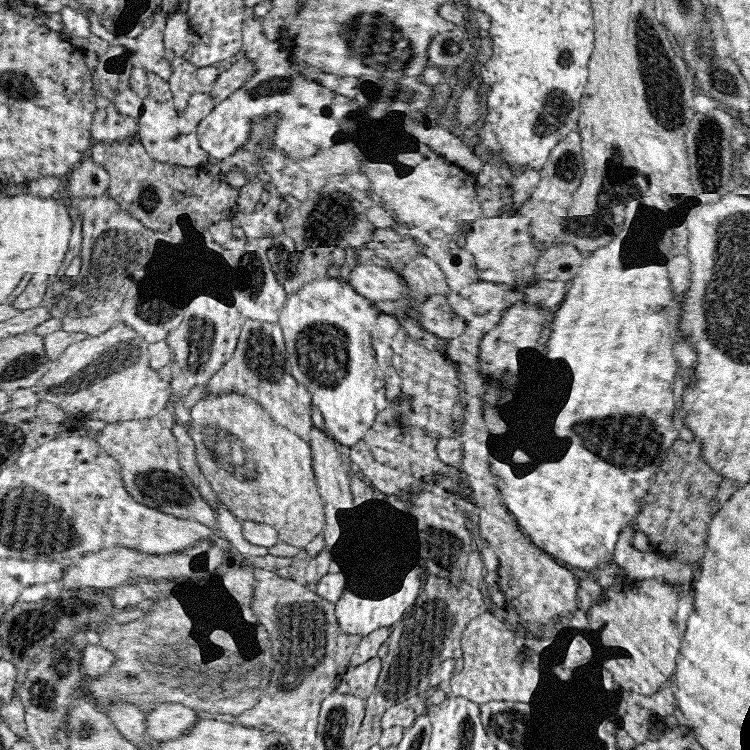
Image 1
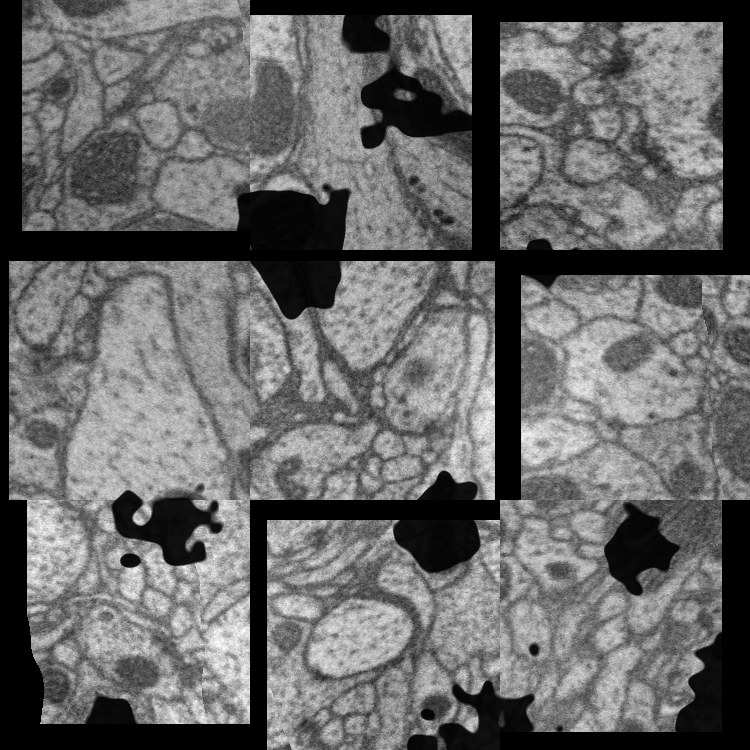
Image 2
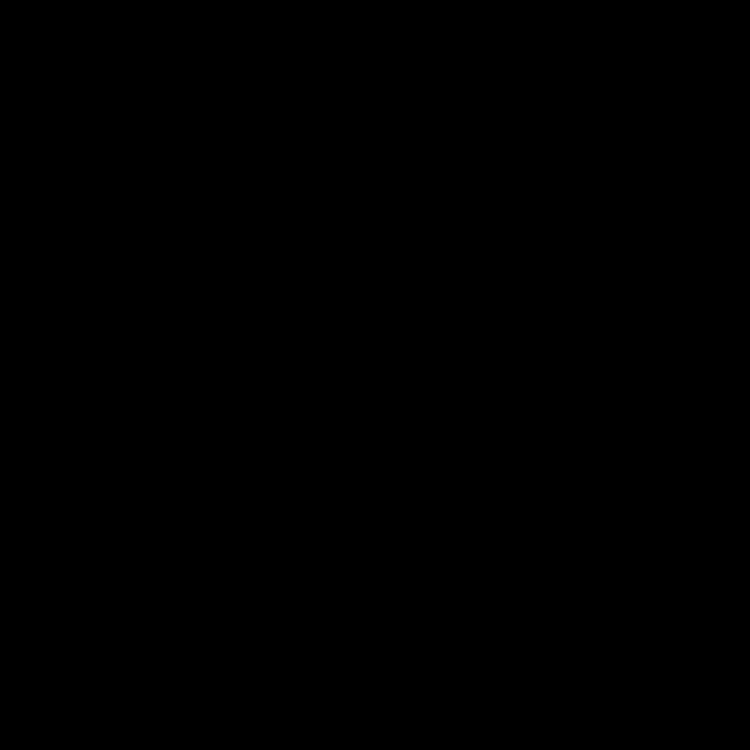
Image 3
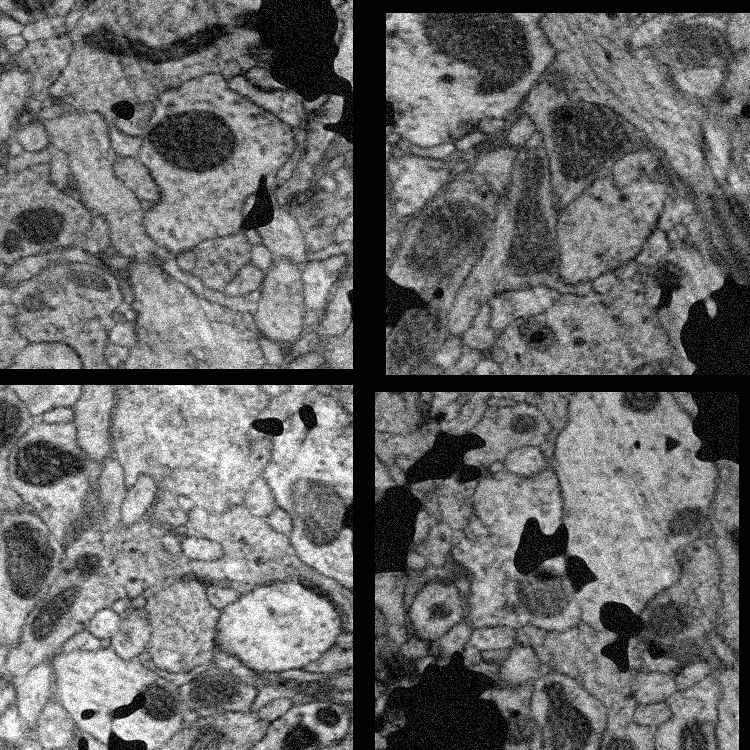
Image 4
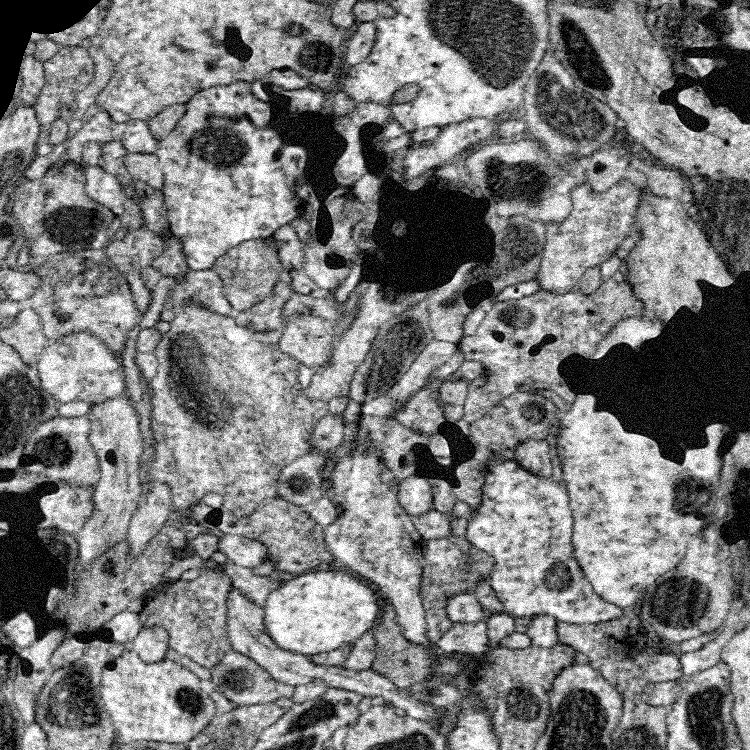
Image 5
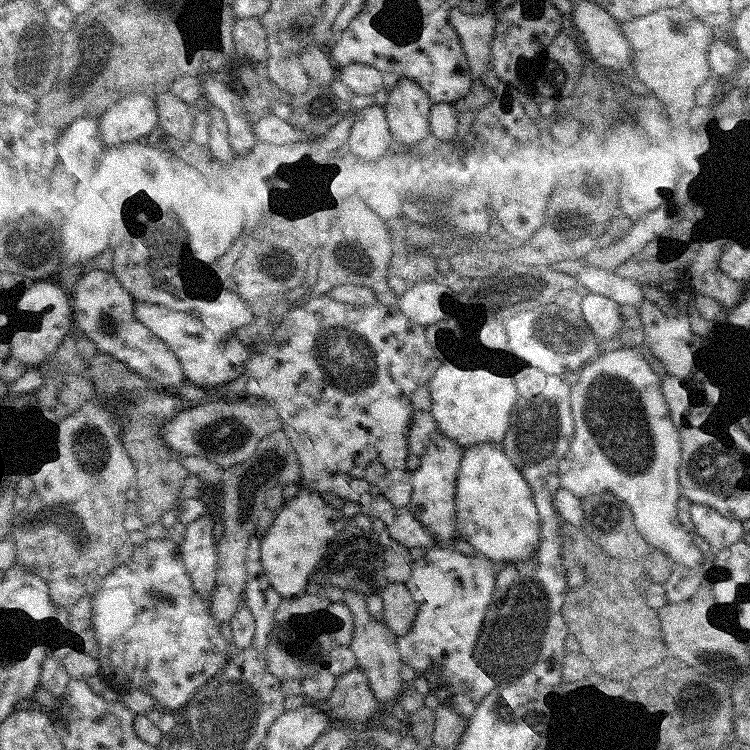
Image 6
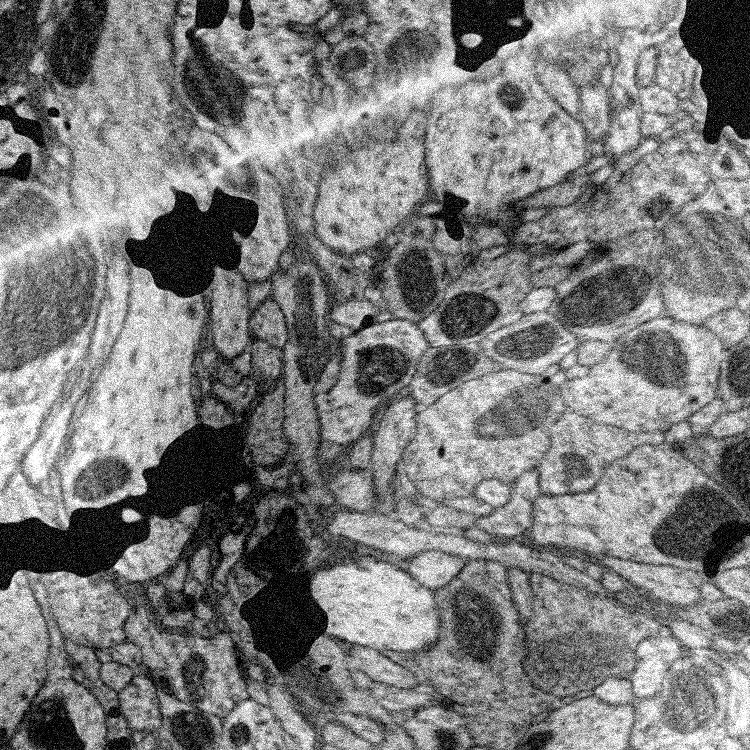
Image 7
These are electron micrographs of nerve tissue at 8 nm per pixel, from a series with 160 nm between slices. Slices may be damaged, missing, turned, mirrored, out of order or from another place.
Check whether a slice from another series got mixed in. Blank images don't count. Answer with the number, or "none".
6

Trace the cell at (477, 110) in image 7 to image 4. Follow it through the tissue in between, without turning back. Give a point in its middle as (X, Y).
(209, 150)

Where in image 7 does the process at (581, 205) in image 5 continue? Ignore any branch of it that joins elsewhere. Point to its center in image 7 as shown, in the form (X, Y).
(229, 320)

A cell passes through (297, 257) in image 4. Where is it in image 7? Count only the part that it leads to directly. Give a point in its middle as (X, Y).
(357, 314)

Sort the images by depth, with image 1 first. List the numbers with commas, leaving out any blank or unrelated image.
1, 7, 2, 5, 4

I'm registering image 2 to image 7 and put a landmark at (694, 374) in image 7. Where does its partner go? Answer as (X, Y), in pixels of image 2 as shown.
(586, 365)

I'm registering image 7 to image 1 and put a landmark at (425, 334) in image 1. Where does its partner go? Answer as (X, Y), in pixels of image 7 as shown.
(290, 349)

